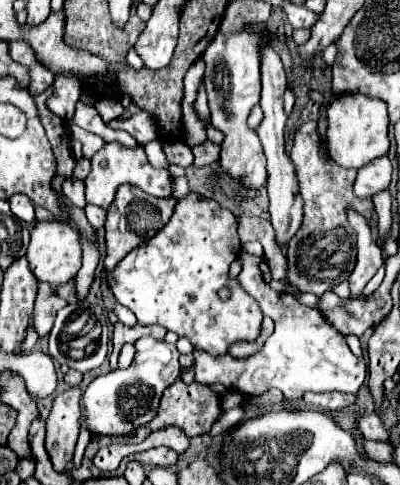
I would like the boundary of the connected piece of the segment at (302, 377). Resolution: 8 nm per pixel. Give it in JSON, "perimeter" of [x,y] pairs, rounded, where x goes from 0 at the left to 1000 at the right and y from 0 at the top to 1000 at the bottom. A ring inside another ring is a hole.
{"perimeter":[[[603,513],[593,522],[593,534],[603,538],[603,563],[593,571],[598,588],[648,625],[658,649],[683,658],[688,682],[678,695],[668,695],[658,720],[618,740],[588,740],[578,732],[528,736],[523,728],[488,720],[488,786],[498,794],[558,794],[568,802],[598,802],[613,814],[653,814],[668,802],[698,802],[713,823],[753,823],[768,806],[853,806],[888,814],[918,777],[913,740],[878,728],[863,695],[833,670],[823,670],[823,662],[813,662],[793,637],[753,629],[728,608],[718,629],[713,612],[673,592],[678,571],[668,538],[658,530],[638,530]]]}

